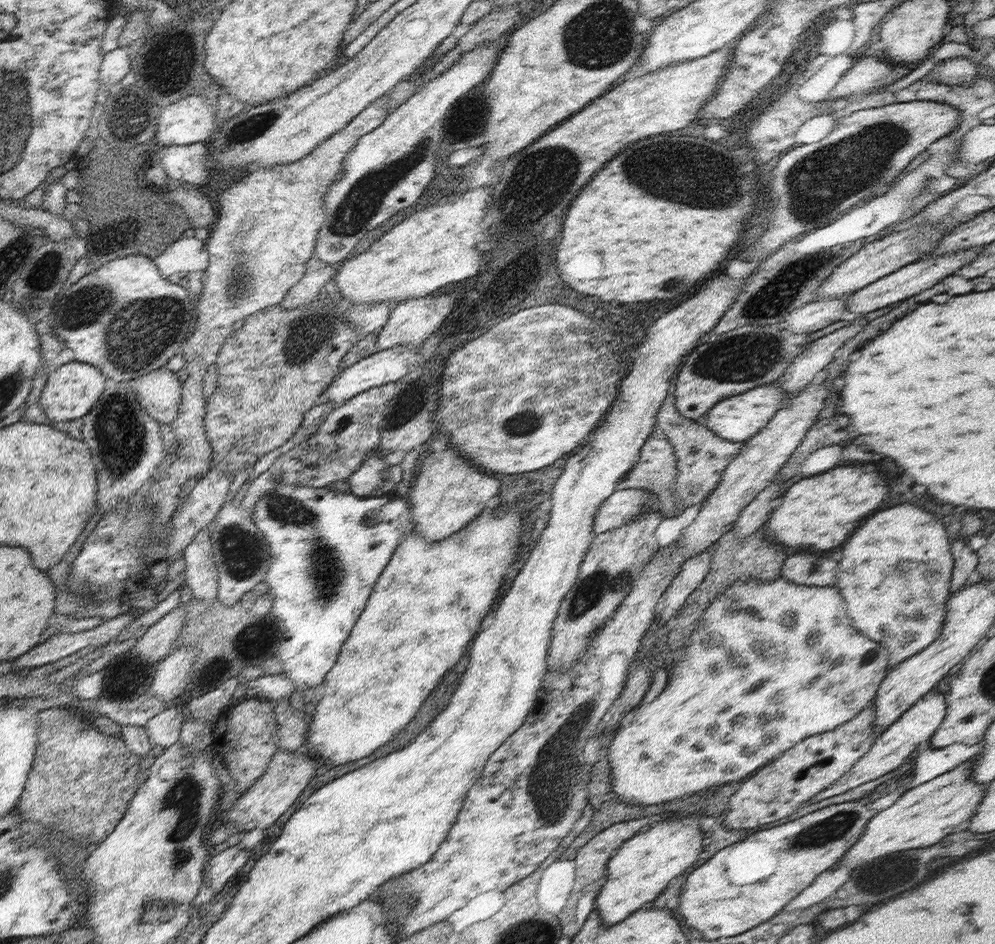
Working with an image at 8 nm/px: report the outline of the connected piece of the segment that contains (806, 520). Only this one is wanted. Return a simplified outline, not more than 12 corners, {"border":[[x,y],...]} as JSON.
{"border":[[840,466],[784,492],[764,526],[794,550],[842,546],[882,504],[880,472]]}

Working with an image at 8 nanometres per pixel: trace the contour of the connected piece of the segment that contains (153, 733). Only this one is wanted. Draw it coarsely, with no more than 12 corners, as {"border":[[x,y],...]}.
{"border":[[169,704],[145,724],[150,742],[176,744],[186,718],[183,704]]}

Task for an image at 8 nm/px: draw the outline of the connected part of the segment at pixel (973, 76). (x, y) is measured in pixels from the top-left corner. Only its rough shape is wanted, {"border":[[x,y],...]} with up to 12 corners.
{"border":[[967,57],[938,62],[923,78],[940,84],[974,82],[979,68]]}

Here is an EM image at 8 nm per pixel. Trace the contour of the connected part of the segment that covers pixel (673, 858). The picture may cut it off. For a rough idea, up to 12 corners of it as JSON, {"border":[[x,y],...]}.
{"border":[[698,816],[625,840],[596,897],[604,924],[657,902],[699,859]]}

